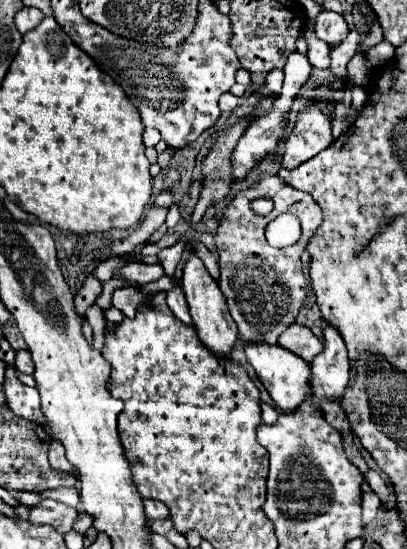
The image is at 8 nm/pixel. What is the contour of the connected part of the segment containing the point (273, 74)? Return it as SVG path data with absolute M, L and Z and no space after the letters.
M272 69L266 75L266 89L268 89L268 93L278 95L280 89L282 89L282 81L284 81L284 69Z

